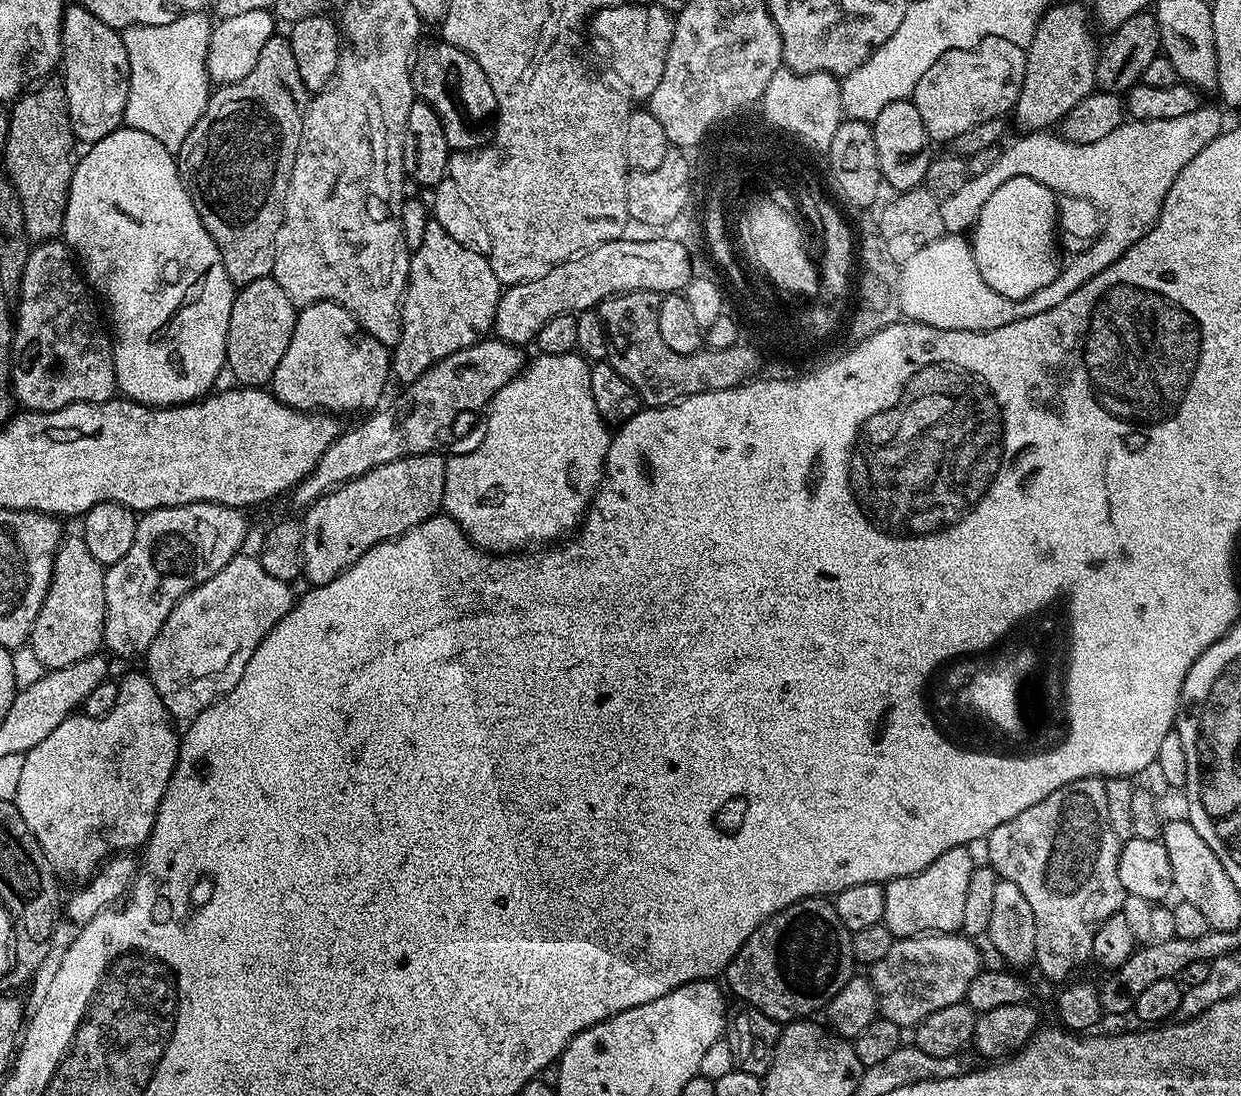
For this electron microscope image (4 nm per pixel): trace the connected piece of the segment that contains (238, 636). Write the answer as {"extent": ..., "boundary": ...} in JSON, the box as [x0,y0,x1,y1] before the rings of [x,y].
{"extent":[146,554,294,722],"boundary":[[[238,554],[214,578],[202,582],[193,592],[187,592],[176,603],[174,610],[166,618],[162,630],[150,642],[146,659],[146,674],[154,682],[154,690],[158,690],[158,698],[168,708],[168,713],[177,721],[191,722],[202,710],[206,710],[216,700],[223,698],[234,686],[238,686],[238,678],[242,678],[242,670],[246,662],[258,650],[262,638],[274,625],[292,609],[294,593],[289,581],[274,578],[260,565],[255,555]]]}

